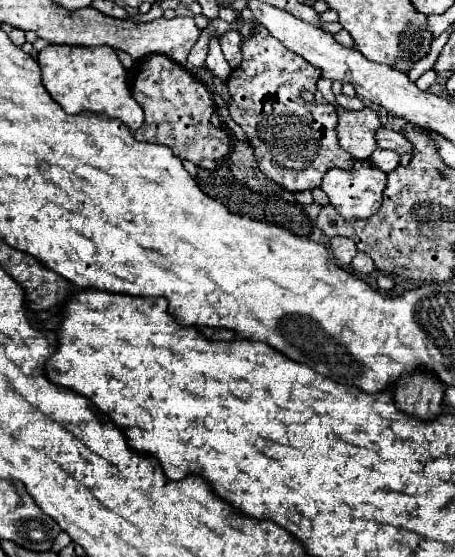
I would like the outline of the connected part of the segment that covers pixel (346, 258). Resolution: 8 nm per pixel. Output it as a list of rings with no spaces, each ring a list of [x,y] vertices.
[[[333,237],[331,239],[331,251],[333,251],[333,257],[337,259],[337,263],[343,267],[349,267],[353,257],[357,255],[355,243],[347,237]]]

